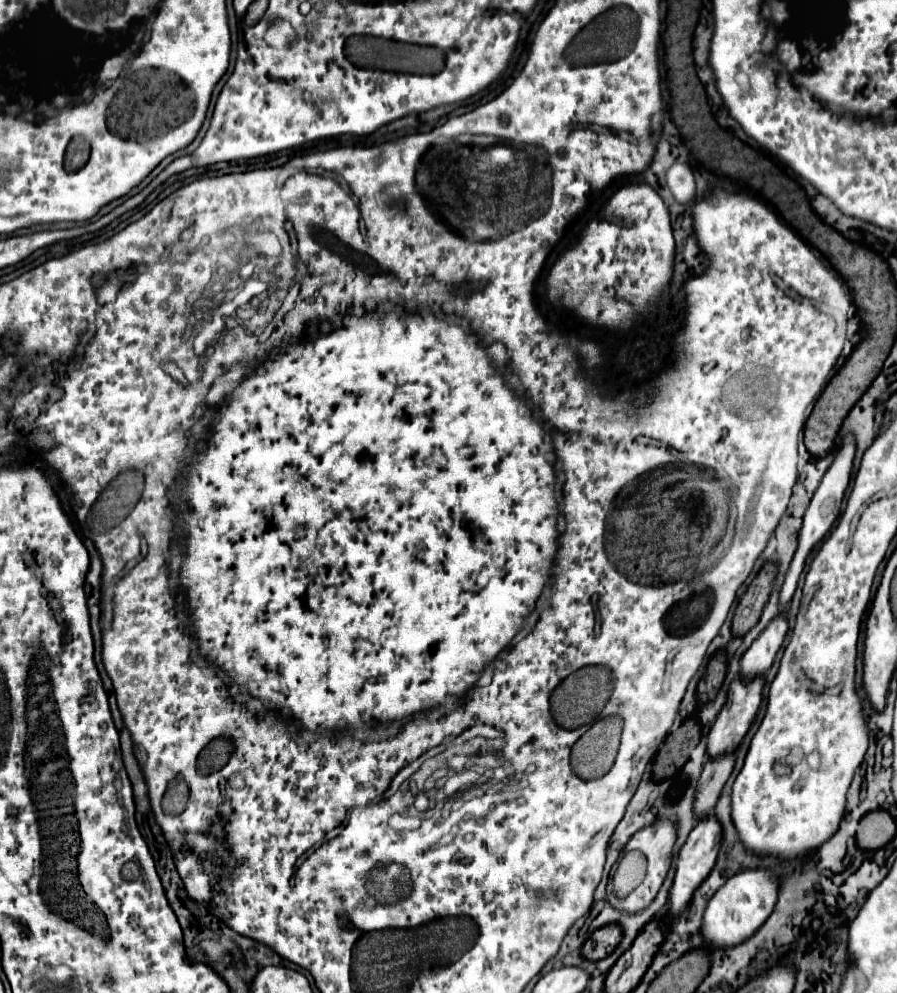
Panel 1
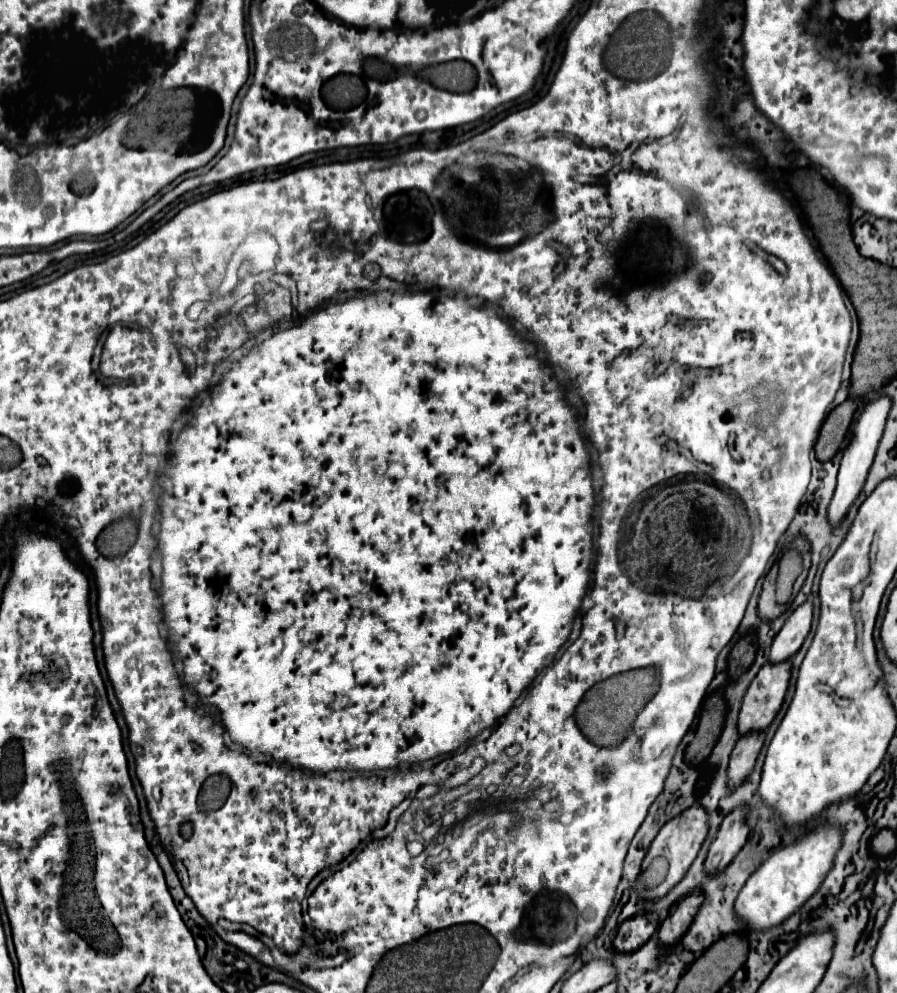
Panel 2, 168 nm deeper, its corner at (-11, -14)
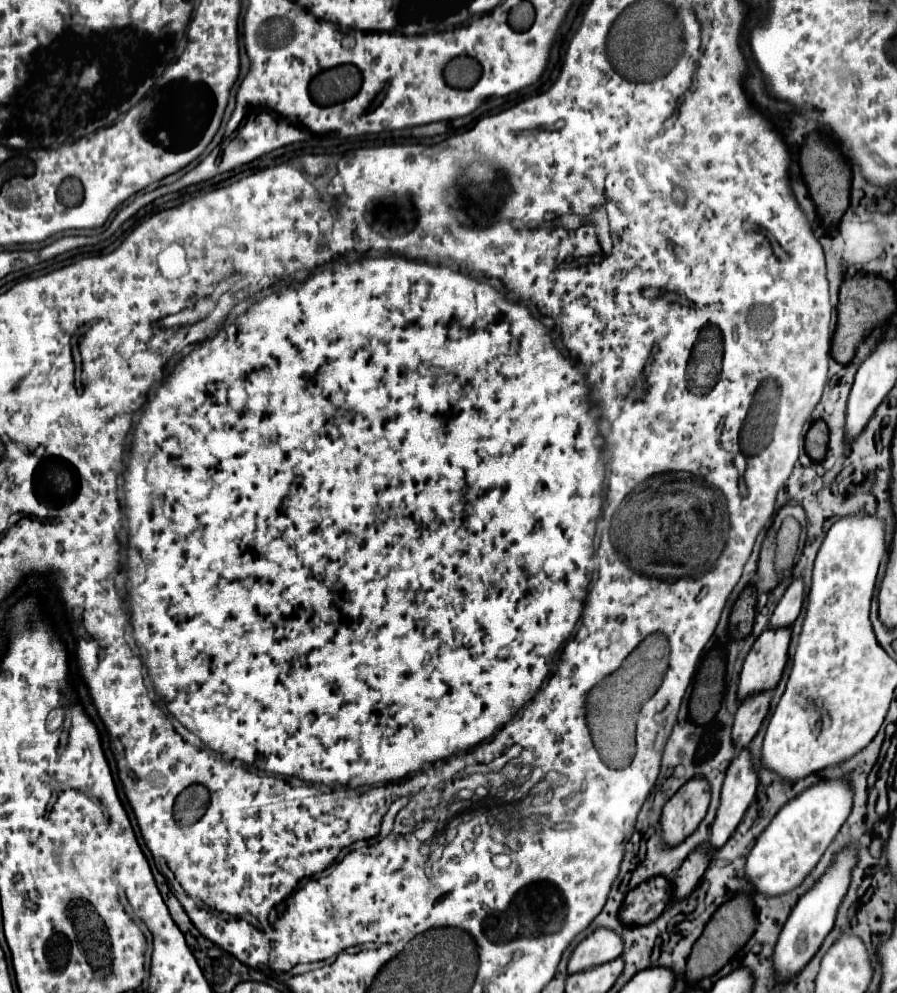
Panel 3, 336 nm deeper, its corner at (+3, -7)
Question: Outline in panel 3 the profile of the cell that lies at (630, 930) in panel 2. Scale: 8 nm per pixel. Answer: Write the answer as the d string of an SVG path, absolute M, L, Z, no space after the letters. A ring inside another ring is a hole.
M652 877L632 891L628 891L622 907L620 921L624 925L646 925L654 921L672 899L672 883L666 877Z

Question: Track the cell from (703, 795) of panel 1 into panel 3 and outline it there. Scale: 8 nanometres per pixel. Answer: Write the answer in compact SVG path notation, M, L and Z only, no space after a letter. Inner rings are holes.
M760 691L760 693L746 697L740 703L736 717L734 717L734 727L732 727L732 739L738 749L746 747L756 735L756 731L760 729L768 713L770 699L772 699L772 691Z

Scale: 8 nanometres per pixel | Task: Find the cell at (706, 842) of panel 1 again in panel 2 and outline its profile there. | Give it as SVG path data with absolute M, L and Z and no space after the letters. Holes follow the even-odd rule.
M736 808L722 820L716 840L712 842L704 862L704 870L708 876L720 874L732 862L732 858L742 850L750 832L744 818L746 818L746 808Z

